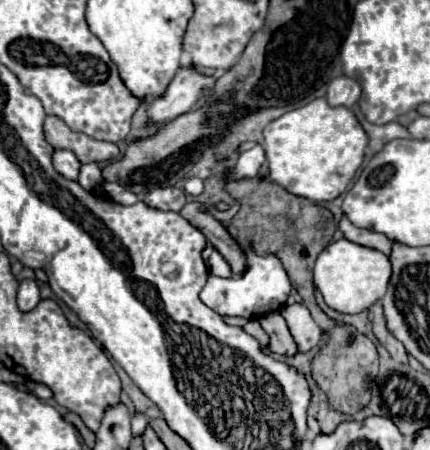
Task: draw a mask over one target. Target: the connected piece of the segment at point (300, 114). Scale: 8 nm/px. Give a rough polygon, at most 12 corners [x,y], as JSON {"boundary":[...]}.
{"boundary":[[325,97],[271,121],[269,177],[315,203],[361,167],[367,133]]}

